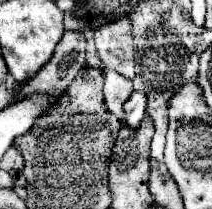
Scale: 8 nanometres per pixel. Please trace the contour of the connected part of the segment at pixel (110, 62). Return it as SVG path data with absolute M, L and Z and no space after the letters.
M129 17L93 29L93 39L105 69L113 69L129 79L135 77L133 25Z

